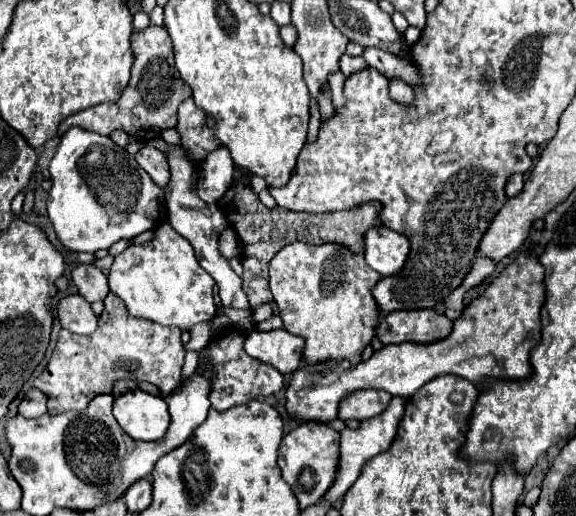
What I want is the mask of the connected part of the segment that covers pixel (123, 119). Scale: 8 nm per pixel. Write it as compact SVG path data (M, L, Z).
M148 26L146 30L134 30L130 38L134 64L132 64L132 78L130 84L124 88L122 96L116 102L96 104L88 110L82 110L74 116L68 116L62 122L62 130L70 126L80 126L104 136L110 136L112 130L124 130L130 136L136 136L142 142L158 138L162 130L176 126L176 112L178 106L192 96L192 90L180 74L176 72L172 42L168 30L164 26Z

